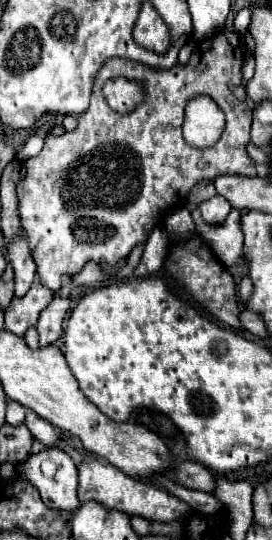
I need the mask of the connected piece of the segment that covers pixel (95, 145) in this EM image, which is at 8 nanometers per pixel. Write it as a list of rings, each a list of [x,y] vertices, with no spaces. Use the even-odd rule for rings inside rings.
[[[222,29],[214,35],[214,41],[208,43],[210,45],[204,47],[204,53],[200,53],[198,61],[176,65],[170,71],[154,71],[128,59],[108,59],[96,75],[90,107],[78,117],[78,127],[74,131],[66,131],[60,137],[48,135],[42,153],[22,163],[24,177],[16,185],[20,225],[28,237],[38,279],[52,293],[62,289],[64,275],[74,277],[90,259],[106,265],[116,265],[126,259],[136,245],[146,243],[160,217],[164,217],[164,211],[178,209],[186,203],[188,193],[196,183],[216,179],[218,175],[256,175],[256,165],[246,151],[250,145],[252,109],[248,109],[248,105],[232,93],[232,87],[242,83],[242,63],[246,57],[242,37],[236,31]],[[112,77],[124,77],[142,83],[144,101],[132,113],[120,115],[112,111],[102,97],[102,85]],[[198,95],[209,95],[226,118],[222,137],[216,141],[216,145],[206,149],[190,147],[182,137],[184,107],[192,97]]]

